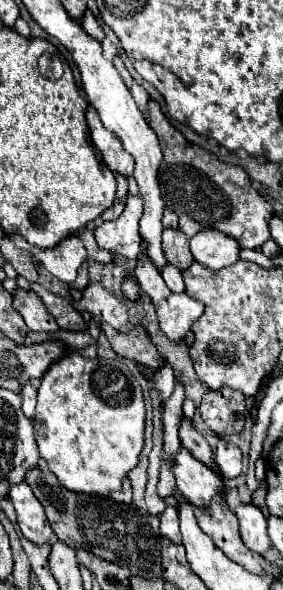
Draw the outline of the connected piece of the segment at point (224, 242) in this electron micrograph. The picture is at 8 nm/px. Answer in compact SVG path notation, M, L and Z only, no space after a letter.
M202 230L190 238L190 252L198 264L218 272L238 260L240 246L234 238L216 230Z

